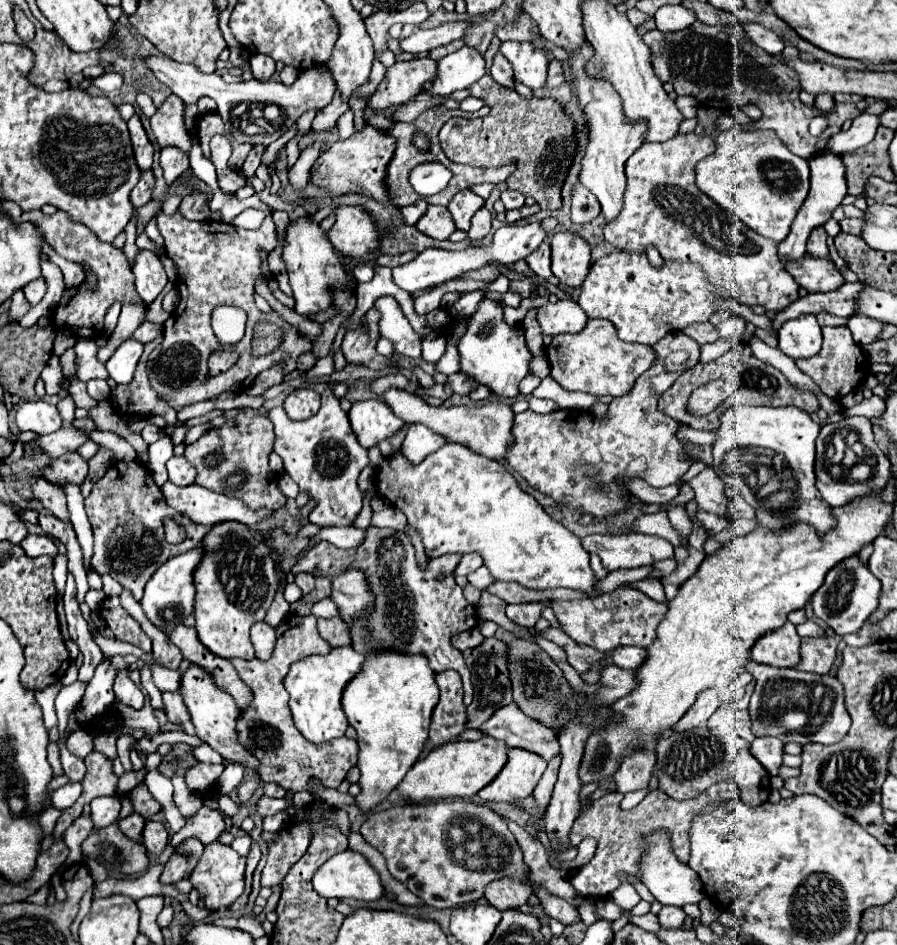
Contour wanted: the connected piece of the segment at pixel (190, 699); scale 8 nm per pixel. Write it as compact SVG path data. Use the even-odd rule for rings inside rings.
M190 664L188 670L180 678L180 694L182 694L182 700L184 700L186 708L188 708L188 712L190 712L196 734L208 746L212 746L218 754L222 754L222 758L226 758L230 762L246 764L246 766L256 770L256 760L252 760L252 756L248 756L248 752L244 752L244 748L240 748L240 744L236 744L238 706L236 706L236 702L232 700L232 696L228 692L218 688L214 676L208 670L204 670L202 666Z

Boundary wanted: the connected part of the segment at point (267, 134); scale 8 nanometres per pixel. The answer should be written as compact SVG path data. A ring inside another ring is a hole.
M146 56L144 64L154 72L154 76L166 84L176 96L184 100L184 104L196 104L200 96L210 96L216 106L218 114L224 120L226 134L234 138L236 142L250 142L250 144L260 144L260 146L270 146L274 140L278 140L284 132L288 132L294 122L308 110L322 110L328 106L338 90L338 82L334 80L332 72L328 66L320 68L310 68L302 70L296 78L294 84L286 86L282 82L272 82L272 80L248 80L240 84L226 84L220 74L204 74L192 64L182 64L174 62L168 56ZM268 104L276 104L280 108L280 118L278 120L266 120L264 118L264 108Z

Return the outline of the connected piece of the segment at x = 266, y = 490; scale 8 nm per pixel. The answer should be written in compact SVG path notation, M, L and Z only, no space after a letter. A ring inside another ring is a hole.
M248 408L244 414L228 420L222 428L212 428L198 442L186 446L186 460L196 468L196 484L220 494L228 494L232 476L232 498L242 500L252 510L278 510L284 506L284 494L276 492L276 474L268 468L268 454L274 444L272 422Z

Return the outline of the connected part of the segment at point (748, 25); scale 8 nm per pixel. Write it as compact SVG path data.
M744 22L742 28L744 28L744 32L748 34L748 38L750 38L756 46L760 46L762 50L772 52L772 54L780 54L780 52L784 50L782 40L780 40L772 30L764 28L762 24L758 24L758 22Z

